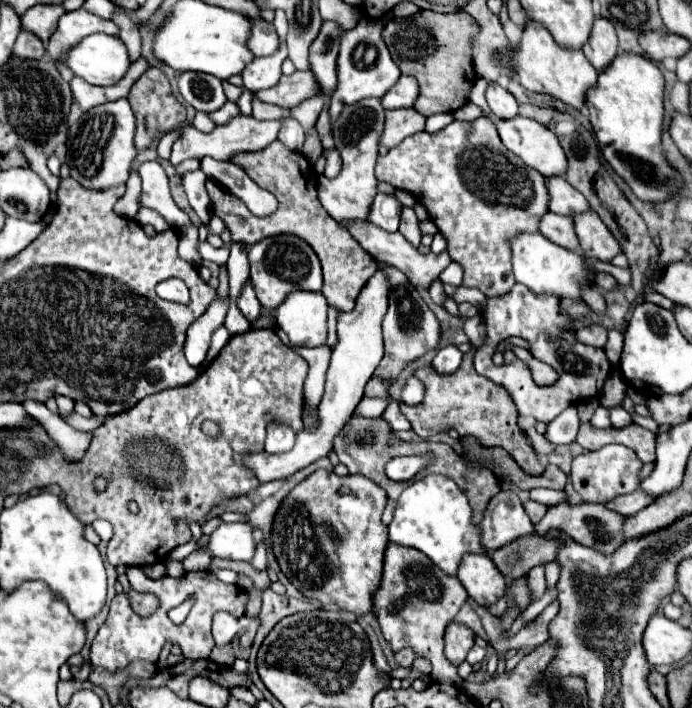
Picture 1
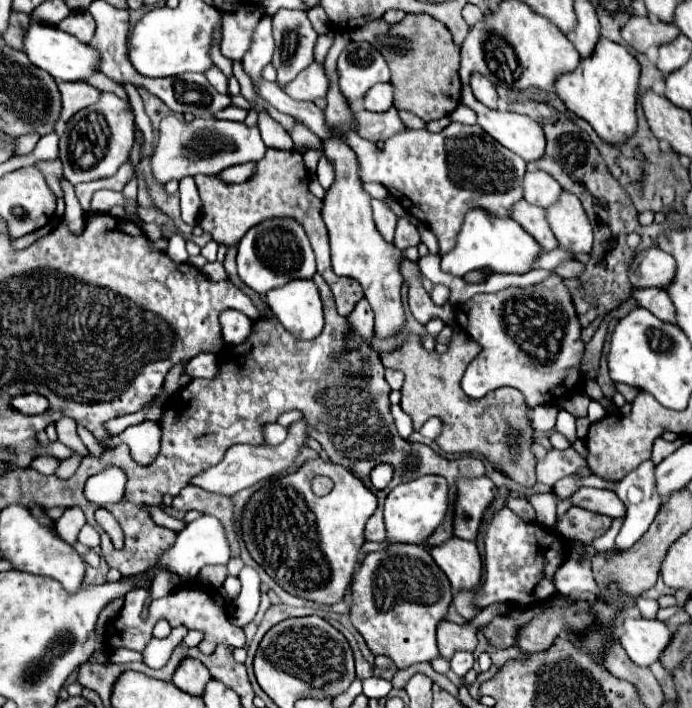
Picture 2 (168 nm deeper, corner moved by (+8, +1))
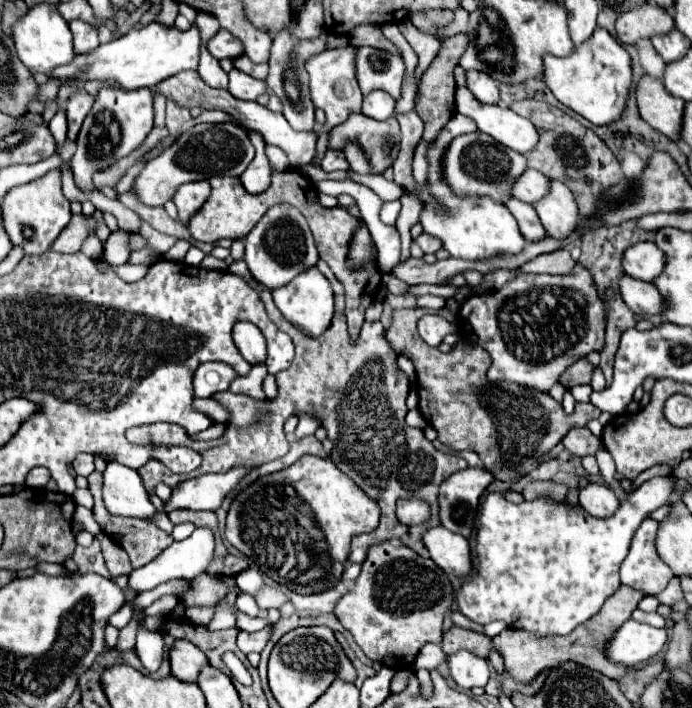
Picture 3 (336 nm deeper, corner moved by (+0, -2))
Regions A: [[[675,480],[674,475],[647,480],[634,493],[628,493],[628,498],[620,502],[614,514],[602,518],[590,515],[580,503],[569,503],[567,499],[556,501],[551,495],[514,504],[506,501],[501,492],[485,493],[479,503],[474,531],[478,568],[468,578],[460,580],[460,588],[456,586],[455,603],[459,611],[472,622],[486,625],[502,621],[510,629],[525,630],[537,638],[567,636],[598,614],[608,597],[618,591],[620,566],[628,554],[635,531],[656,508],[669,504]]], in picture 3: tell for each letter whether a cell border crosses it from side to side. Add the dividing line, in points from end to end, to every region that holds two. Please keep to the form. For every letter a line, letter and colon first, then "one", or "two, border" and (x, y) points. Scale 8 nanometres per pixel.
A: one

